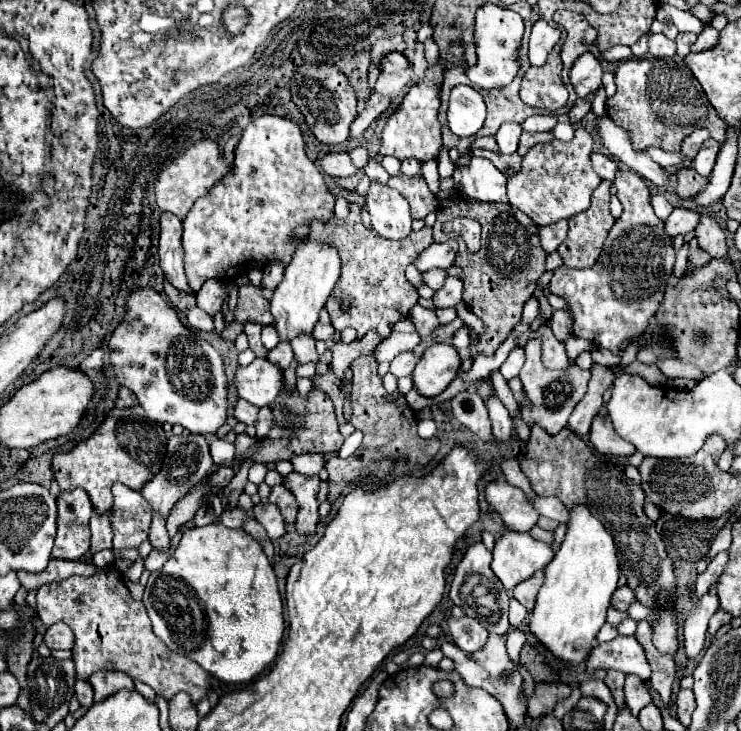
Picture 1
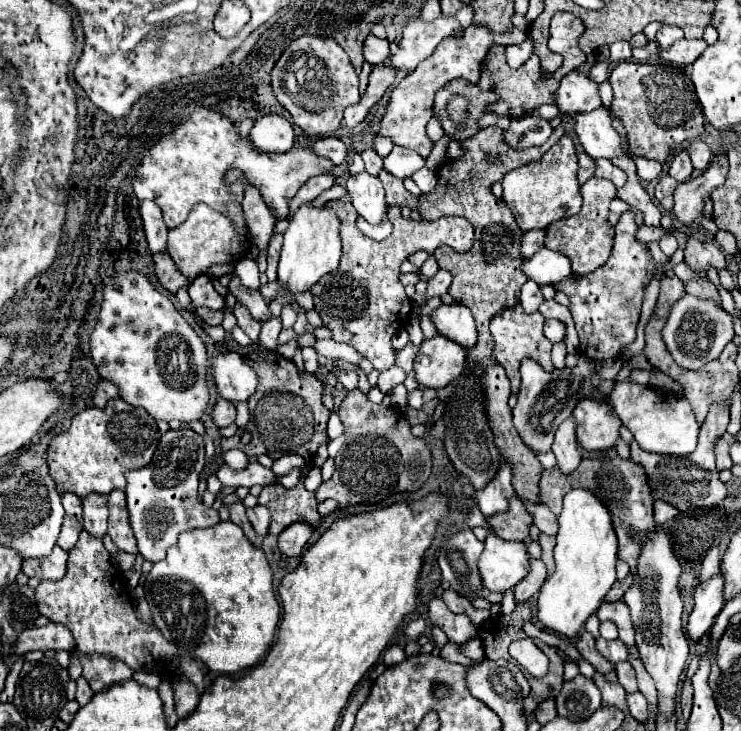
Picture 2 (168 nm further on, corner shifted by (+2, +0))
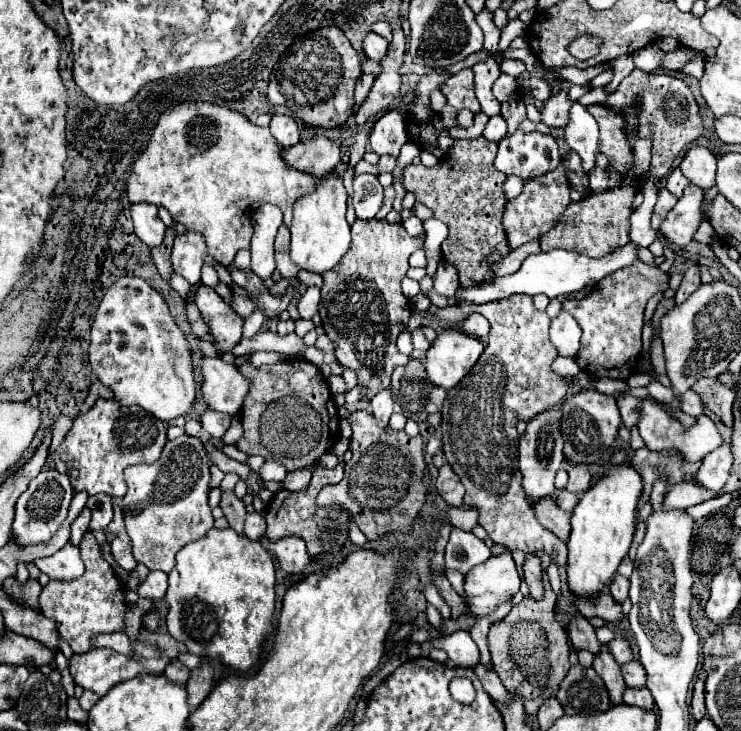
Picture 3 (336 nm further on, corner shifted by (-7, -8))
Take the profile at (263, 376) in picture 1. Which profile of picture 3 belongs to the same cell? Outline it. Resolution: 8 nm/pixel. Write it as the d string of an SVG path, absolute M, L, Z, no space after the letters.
M221 358L201 360L201 394L209 408L235 416L249 392L249 382L239 374L237 366L223 362Z

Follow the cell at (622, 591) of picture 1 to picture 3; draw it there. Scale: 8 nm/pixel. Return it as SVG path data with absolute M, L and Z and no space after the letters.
M615 574L613 576L613 584L611 584L611 596L621 604L629 594L629 578Z

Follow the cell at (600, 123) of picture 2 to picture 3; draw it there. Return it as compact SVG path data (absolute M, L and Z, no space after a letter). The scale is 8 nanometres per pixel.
M573 104L569 110L569 122L565 126L563 134L567 146L579 154L581 166L585 172L589 172L595 166L595 154L599 152L597 140L599 140L599 126L595 118L587 112L585 106Z

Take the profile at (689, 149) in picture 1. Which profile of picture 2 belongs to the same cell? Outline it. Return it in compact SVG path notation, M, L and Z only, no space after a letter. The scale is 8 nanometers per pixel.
M682 148L676 156L674 156L674 160L670 162L670 166L668 166L668 174L672 176L672 178L676 178L678 182L684 182L684 180L688 180L690 178L690 174L692 174L692 162L690 162L690 158L688 158L688 152Z

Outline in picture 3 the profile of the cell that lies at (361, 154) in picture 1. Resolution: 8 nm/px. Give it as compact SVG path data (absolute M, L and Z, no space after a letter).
M315 136L297 142L297 146L281 148L281 158L289 168L321 178L341 162L341 150L325 136Z

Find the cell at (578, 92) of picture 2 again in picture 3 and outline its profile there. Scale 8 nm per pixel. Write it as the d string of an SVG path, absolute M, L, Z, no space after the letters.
M561 90L555 96L551 96L543 108L541 108L541 122L551 128L563 128L569 120L567 112L573 106L573 102L567 98L567 92Z

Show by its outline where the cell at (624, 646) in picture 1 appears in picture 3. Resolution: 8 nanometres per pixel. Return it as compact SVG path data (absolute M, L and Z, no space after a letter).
M615 638L615 640L611 640L611 642L609 642L609 650L611 650L611 654L615 656L615 660L617 660L619 664L625 664L625 662L633 660L631 646L629 646L627 640L623 640L623 638Z

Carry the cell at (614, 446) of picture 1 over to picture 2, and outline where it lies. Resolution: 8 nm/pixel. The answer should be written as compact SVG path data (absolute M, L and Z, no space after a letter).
M582 400L572 416L578 422L576 436L584 450L608 450L620 440L620 420L610 414L606 402Z

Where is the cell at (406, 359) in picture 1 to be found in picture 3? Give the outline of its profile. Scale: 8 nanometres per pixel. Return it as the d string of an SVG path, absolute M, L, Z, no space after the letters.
M381 390L381 392L371 400L371 412L373 412L373 416L375 416L375 420L377 420L377 424L379 424L381 428L385 428L385 426L389 424L389 416L391 416L391 412L393 412L393 406L395 406L395 402L393 402L389 390Z

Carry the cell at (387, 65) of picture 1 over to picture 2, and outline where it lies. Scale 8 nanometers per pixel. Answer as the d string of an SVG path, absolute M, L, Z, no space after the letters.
M374 36L366 38L366 44L364 44L364 58L366 58L366 62L376 66L380 62L386 62L388 56L390 56L388 40L380 40L380 38L374 38Z

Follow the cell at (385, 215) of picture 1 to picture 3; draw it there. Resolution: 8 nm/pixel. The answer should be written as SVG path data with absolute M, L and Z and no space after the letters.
M357 174L353 178L353 210L361 220L371 220L383 202L383 186L373 174Z

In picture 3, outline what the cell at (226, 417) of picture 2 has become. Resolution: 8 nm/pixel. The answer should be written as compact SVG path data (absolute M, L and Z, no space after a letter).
M205 410L199 422L201 422L203 430L207 430L211 434L213 440L219 440L227 432L227 428L231 424L231 416L215 412L215 410Z

